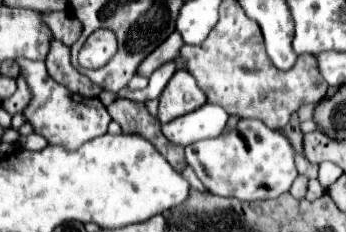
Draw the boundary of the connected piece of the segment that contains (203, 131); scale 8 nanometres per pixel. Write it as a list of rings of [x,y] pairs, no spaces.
[[[205,104],[199,110],[175,118],[161,126],[165,138],[179,146],[189,146],[193,142],[219,136],[227,124],[227,112],[217,104]]]

